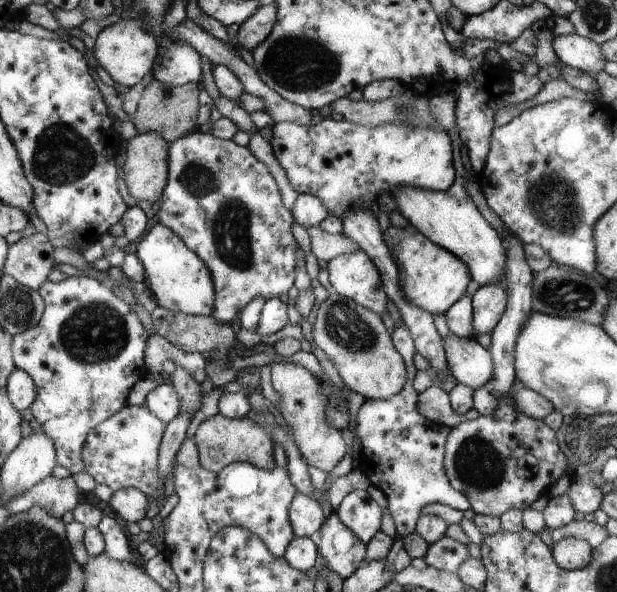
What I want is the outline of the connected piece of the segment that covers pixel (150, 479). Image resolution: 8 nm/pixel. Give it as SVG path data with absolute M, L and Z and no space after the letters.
M128 405L121 408L110 419L104 420L87 436L86 446L83 447L83 460L86 462L87 473L97 484L108 485L113 490L121 488L140 489L140 492L152 496L152 500L160 496L163 486L163 476L160 473L160 451L167 422L160 420L155 413L143 405Z

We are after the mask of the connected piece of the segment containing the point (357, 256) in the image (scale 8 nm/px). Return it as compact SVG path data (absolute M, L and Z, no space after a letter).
M364 250L332 258L327 270L336 292L380 316L388 312L389 297L383 288L381 273Z

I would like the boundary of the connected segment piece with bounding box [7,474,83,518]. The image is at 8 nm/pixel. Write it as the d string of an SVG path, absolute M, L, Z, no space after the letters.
M50 474L42 482L36 484L31 491L24 492L19 499L12 500L7 509L14 515L26 512L32 506L40 506L50 516L61 518L78 504L82 496L83 493L76 486L72 475L58 479Z

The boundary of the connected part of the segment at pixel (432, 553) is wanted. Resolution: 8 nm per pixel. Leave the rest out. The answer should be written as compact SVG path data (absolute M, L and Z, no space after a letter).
M446 536L429 546L430 550L425 556L425 561L428 566L436 570L456 573L458 566L471 557L466 545Z

